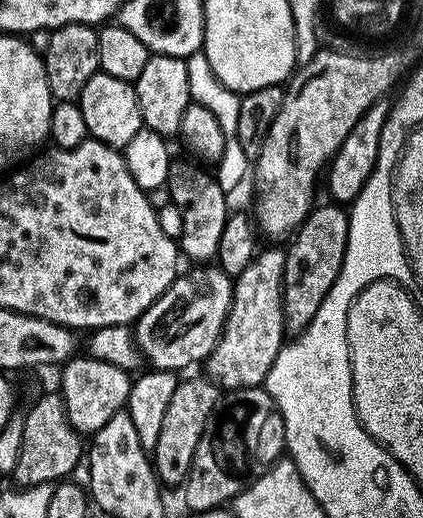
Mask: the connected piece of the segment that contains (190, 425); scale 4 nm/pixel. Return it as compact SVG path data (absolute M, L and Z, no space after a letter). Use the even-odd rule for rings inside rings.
M200 375L193 376L190 380L185 380L185 378L178 379L175 386L175 394L172 396L163 417L163 427L159 429L159 442L155 442L155 446L151 450L153 471L156 472L158 481L165 486L168 486L168 484L184 485L195 458L195 446L199 446L199 438L203 438L203 430L223 395L222 389L214 380L210 380L208 375Z

